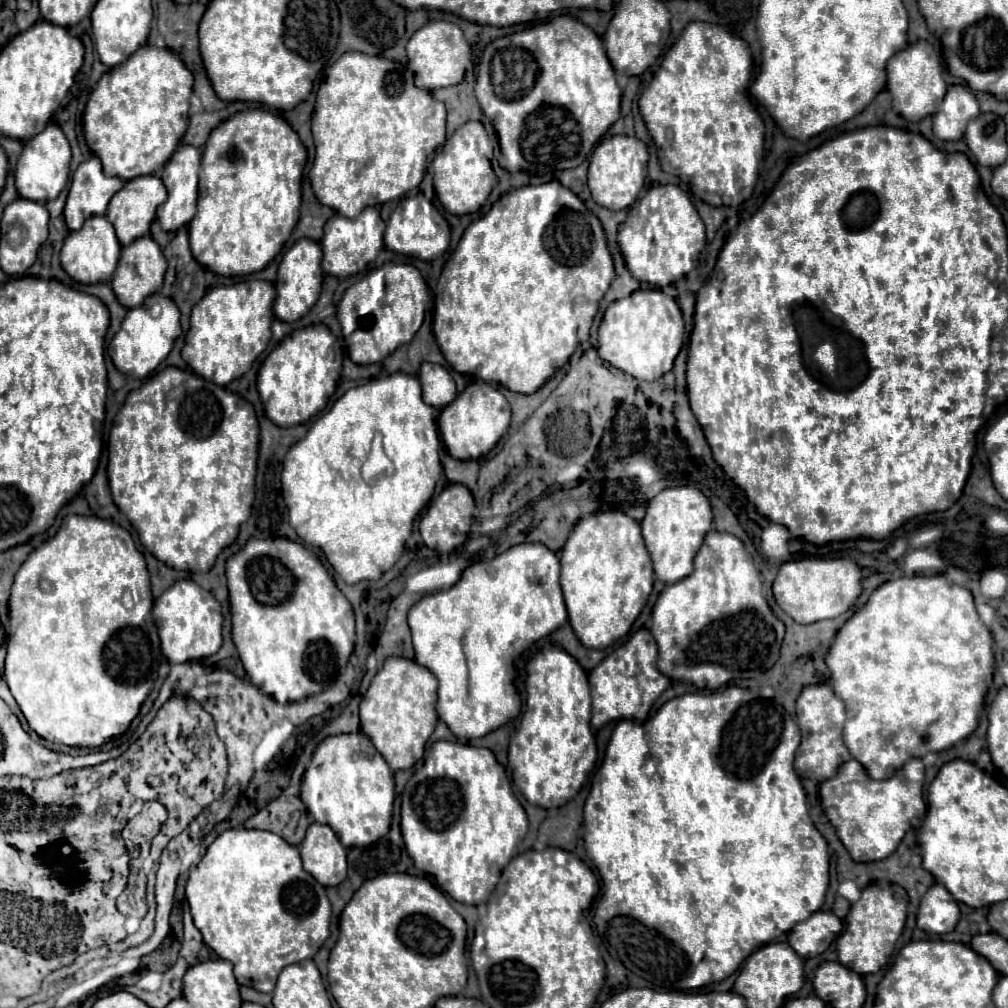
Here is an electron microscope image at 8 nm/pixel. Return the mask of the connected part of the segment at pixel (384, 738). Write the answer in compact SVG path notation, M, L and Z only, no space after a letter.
M386 658L360 702L360 728L374 742L392 770L412 768L424 754L426 740L438 722L436 714L436 676L414 660Z

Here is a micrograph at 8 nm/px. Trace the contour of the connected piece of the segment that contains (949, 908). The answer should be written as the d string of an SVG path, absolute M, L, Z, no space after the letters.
M934 884L920 900L918 908L918 928L928 934L952 932L958 924L960 908L952 894L942 886Z

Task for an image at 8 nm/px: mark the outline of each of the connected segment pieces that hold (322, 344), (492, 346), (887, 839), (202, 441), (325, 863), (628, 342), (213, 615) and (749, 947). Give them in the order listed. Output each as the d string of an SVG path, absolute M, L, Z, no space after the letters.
M316 324L294 330L264 360L258 370L258 394L264 402L266 416L282 428L308 422L322 412L336 390L342 370L342 348L328 326Z
M558 180L540 184L540 186L522 186L516 190L506 192L496 204L492 204L490 212L476 222L472 222L464 230L464 240L460 238L460 244L454 252L454 256L446 262L442 268L442 274L438 278L438 286L435 290L434 324L432 332L436 336L436 344L442 352L442 356L448 360L448 364L460 372L468 374L486 382L498 382L506 386L512 392L520 394L534 394L558 368L562 368L572 352L578 346L578 324L580 322L592 322L594 314L598 312L598 302L606 294L610 282L614 280L614 262L608 252L608 244L600 220L584 206L584 202L568 188L564 188Z
M920 758L908 760L906 766L888 780L872 780L858 760L848 760L838 768L834 778L820 784L820 798L826 816L836 826L852 858L858 862L872 862L890 856L908 832L910 820L924 816L926 804L922 786L924 764Z
M168 366L162 372L154 374L144 386L140 386L138 390L132 390L128 394L122 410L114 418L112 430L110 430L108 458L110 458L108 460L108 480L110 480L112 498L114 498L116 506L122 508L122 512L126 514L130 524L136 528L144 548L148 552L152 552L158 560L162 560L164 564L168 564L176 570L208 572L214 566L216 556L238 538L240 524L248 520L250 510L252 510L252 502L256 498L254 478L256 478L256 460L258 460L258 420L256 420L254 408L246 400L242 400L238 394L228 392L228 390L216 386L214 382L206 382L204 378L200 378L188 370Z
M310 824L300 844L304 870L322 886L338 886L346 878L346 850L338 842L334 830L324 824Z
M652 288L634 290L630 296L612 302L598 328L600 358L638 380L658 380L670 372L682 342L684 318L676 300L662 290Z
M192 580L174 582L160 598L156 598L152 616L158 628L162 654L172 662L188 662L200 660L216 654L222 646L222 624L224 616L220 610L220 602L212 592L200 588Z
M728 686L726 690L722 692L714 692L714 694L684 694L684 696L678 696L678 698L672 698L668 700L652 718L644 720L644 722L634 722L634 720L620 720L618 726L614 728L612 732L612 738L610 738L610 744L606 748L606 756L604 756L604 762L602 766L598 768L598 772L594 774L592 778L592 792L590 796L586 798L586 804L584 804L584 846L586 846L586 854L588 858L594 862L594 866L598 868L600 872L600 878L602 878L601 884L603 886L604 894L602 894L602 904L596 906L596 912L594 912L594 924L596 924L596 930L598 930L598 936L602 938L602 944L610 950L610 954L614 958L618 958L628 970L632 970L634 974L646 978L648 982L656 984L658 988L662 990L692 990L692 988L701 988L706 984L712 984L712 982L720 982L724 978L728 978L730 974L734 974L740 964L762 944L768 944L770 940L778 938L780 934L784 932L790 932L794 924L806 920L812 912L820 910L820 906L824 904L824 896L826 896L826 890L828 890L828 870L830 870L830 854L828 854L828 842L826 838L818 832L818 828L814 826L814 822L810 820L810 814L808 814L808 806L806 806L806 792L802 788L802 782L798 778L798 774L794 772L794 754L796 754L796 748L800 746L800 730L796 726L796 722L792 720L792 716L784 710L784 706L776 704L774 700L766 700L766 698L754 698L754 694L746 688L738 688L738 686Z

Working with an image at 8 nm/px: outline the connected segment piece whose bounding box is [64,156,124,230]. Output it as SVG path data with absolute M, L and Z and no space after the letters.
M96 156L84 160L72 176L68 200L64 206L64 218L68 228L80 230L86 218L104 214L110 198L122 186L124 180L104 174L102 162Z

